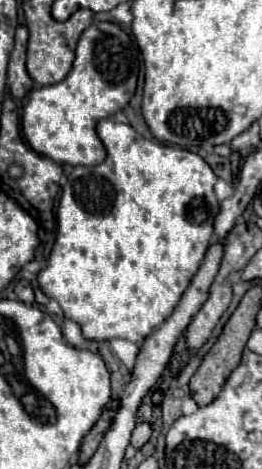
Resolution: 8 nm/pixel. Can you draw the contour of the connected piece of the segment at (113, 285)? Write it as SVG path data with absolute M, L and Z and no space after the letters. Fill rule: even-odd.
M105 118L97 124L97 134L107 148L107 158L105 158L105 162L101 162L97 166L89 166L89 168L75 166L73 172L69 174L67 184L63 186L63 194L61 194L59 210L57 210L57 240L55 240L53 250L49 254L49 264L39 272L37 280L39 280L41 290L49 298L55 298L59 302L65 318L69 318L81 326L85 338L89 338L89 340L123 338L123 340L139 344L151 334L151 328L157 328L159 324L163 324L171 316L171 312L175 310L177 302L181 300L183 292L187 290L191 278L195 276L195 272L199 270L199 266L205 258L205 252L207 252L211 238L213 238L213 220L215 220L217 210L219 210L219 200L215 198L215 192L213 192L217 176L213 174L209 164L199 154L193 154L193 152L177 148L177 146L165 146L159 142L145 140L129 124L119 124L119 122Z

